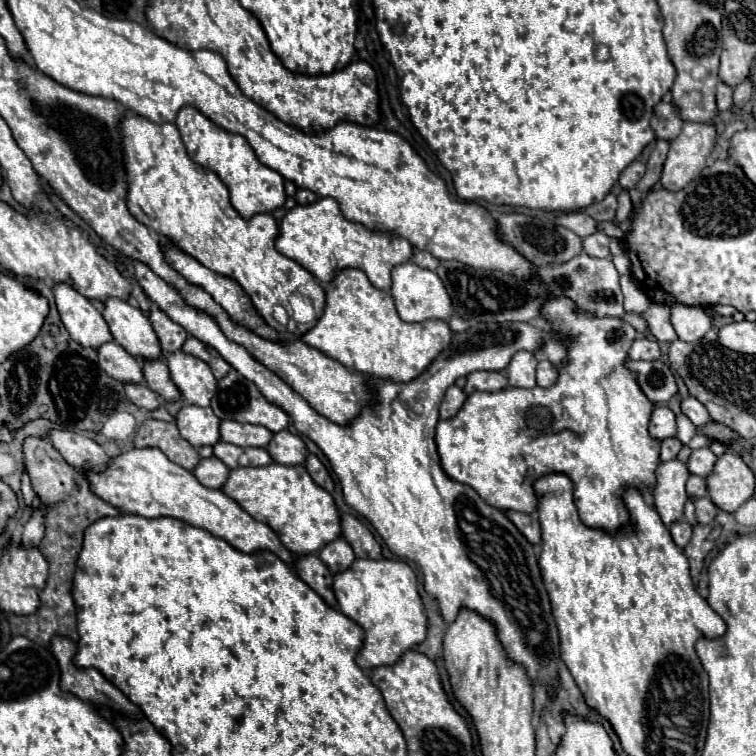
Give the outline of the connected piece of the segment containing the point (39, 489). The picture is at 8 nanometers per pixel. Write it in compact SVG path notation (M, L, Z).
M27 437L23 453L31 485L45 513L45 537L39 545L39 551L49 561L49 579L47 587L41 591L41 607L37 613L27 617L9 615L11 631L13 635L23 635L43 647L47 647L53 637L67 637L77 643L79 635L77 635L77 607L73 601L73 575L75 575L75 561L83 545L83 533L93 521L119 515L121 511L103 501L101 497L97 497L91 491L85 473L71 467L61 457L61 453L51 445L49 439Z

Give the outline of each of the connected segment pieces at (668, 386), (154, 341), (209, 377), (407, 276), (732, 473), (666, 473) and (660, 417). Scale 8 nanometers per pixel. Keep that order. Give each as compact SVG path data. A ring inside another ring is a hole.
M625 361L625 367L637 375L637 383L649 401L667 401L677 393L675 375L661 361Z
M107 299L103 317L113 333L113 339L139 361L161 359L163 351L149 319L133 305L121 299Z
M183 351L167 355L165 361L171 371L171 379L179 387L183 399L199 407L209 407L211 397L217 391L217 379L213 377L211 367Z
M407 261L401 265L395 265L391 269L391 297L395 301L397 313L403 321L407 323L417 323L417 321L427 321L427 319L447 319L453 311L451 311L451 299L443 287L443 281L439 279L437 273L427 271L417 267L415 263Z
M725 451L713 471L705 477L709 499L727 513L737 511L747 499L753 497L755 475L747 463L733 451Z
M679 459L659 463L655 471L653 499L655 499L655 509L665 525L683 519L683 505L687 501L685 493L687 477L689 477L687 465L681 463Z
M657 405L651 413L651 421L649 421L649 435L653 439L667 439L667 437L675 437L677 433L677 425L675 425L675 413L669 407Z

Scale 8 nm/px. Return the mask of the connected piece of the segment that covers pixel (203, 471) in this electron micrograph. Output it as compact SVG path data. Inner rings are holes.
M209 457L209 459L201 459L193 475L199 479L201 485L211 487L211 489L221 489L229 477L229 469L217 457Z

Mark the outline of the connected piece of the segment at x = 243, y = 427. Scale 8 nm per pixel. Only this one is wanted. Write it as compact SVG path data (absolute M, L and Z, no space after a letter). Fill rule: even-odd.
M221 421L221 439L239 447L267 447L273 433L259 425Z

